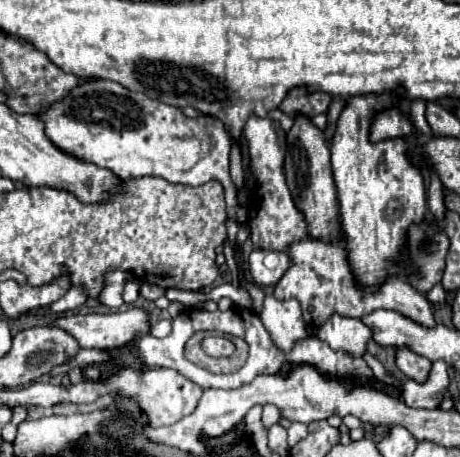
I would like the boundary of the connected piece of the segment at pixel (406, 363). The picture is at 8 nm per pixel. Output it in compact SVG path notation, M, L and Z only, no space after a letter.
M403 347L397 351L397 367L401 369L401 373L405 377L409 377L417 383L425 383L429 371L431 371L431 361L421 355L415 355L413 351Z

